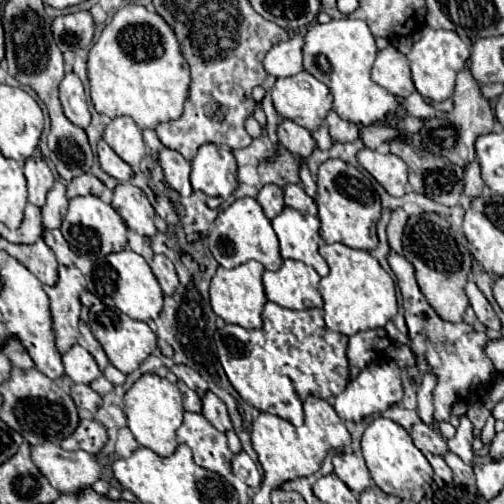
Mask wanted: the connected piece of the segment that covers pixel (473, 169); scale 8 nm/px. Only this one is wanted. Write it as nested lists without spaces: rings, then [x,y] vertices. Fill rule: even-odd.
[[[471,162],[467,166],[467,172],[465,172],[465,190],[463,194],[465,196],[479,196],[481,190],[483,190],[483,180],[481,180],[481,172],[479,172],[479,164],[477,162]]]

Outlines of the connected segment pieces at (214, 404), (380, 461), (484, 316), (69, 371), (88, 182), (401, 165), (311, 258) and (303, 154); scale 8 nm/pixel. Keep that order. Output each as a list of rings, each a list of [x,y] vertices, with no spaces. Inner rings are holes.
[[[207,392],[203,398],[203,416],[223,434],[233,430],[233,424],[227,414],[227,406],[213,392]]]
[[[375,418],[361,438],[361,450],[363,458],[367,462],[367,468],[371,472],[373,482],[391,496],[397,496],[401,500],[421,500],[423,498],[423,486],[433,480],[431,464],[421,454],[421,450],[413,444],[411,436],[403,426],[389,418]]]
[[[473,280],[467,282],[465,286],[465,292],[467,292],[467,298],[471,302],[471,308],[475,310],[477,318],[489,328],[489,330],[501,330],[501,322],[497,318],[497,314],[493,312],[491,304],[487,302],[487,298],[483,296],[483,292],[477,288],[477,284]]]
[[[75,344],[65,356],[63,356],[65,374],[77,382],[77,384],[91,384],[101,376],[101,370],[95,362],[95,358],[79,344]]]
[[[83,174],[83,176],[77,176],[75,180],[71,180],[67,184],[67,198],[75,198],[75,196],[87,196],[87,194],[93,194],[93,196],[99,196],[103,192],[103,182],[97,180],[93,174]]]
[[[361,148],[357,162],[391,194],[403,196],[407,188],[407,164],[395,154],[381,154],[377,150]]]
[[[285,206],[283,212],[273,218],[273,228],[281,244],[281,256],[305,262],[315,268],[319,276],[329,274],[327,262],[317,252],[319,248],[319,218],[303,214]]]
[[[287,118],[281,120],[281,124],[279,124],[277,130],[279,130],[279,134],[277,134],[279,136],[279,142],[291,154],[295,154],[299,158],[307,158],[317,148],[317,142],[311,136],[311,132],[307,128],[303,128],[303,126],[287,120]]]

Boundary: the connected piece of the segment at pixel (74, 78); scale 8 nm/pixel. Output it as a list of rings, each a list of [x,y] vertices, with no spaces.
[[[67,72],[59,84],[59,98],[65,116],[81,128],[87,128],[91,122],[91,114],[87,110],[87,100],[83,92],[83,84],[75,72]]]

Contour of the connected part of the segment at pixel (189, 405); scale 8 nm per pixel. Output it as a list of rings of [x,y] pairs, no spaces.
[[[177,382],[177,388],[183,394],[183,408],[187,412],[197,412],[199,414],[201,412],[201,400],[199,400],[199,396],[191,388],[187,388],[183,382]]]

